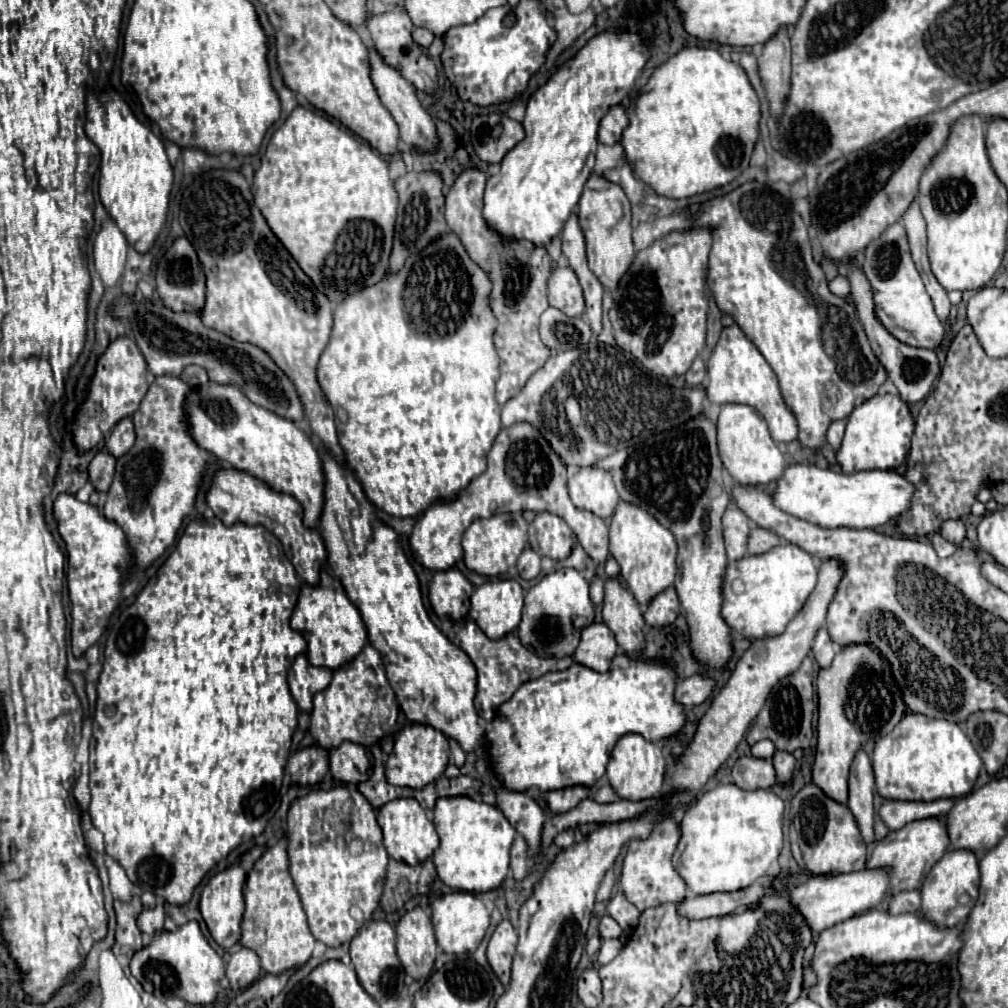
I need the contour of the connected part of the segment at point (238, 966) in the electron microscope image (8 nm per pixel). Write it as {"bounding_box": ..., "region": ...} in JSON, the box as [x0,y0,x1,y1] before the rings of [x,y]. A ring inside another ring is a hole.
{"bounding_box":[226,948,260,990],"region":[[[242,948],[230,956],[230,962],[226,966],[226,978],[232,990],[248,988],[258,976],[260,976],[260,960],[256,952]]]}

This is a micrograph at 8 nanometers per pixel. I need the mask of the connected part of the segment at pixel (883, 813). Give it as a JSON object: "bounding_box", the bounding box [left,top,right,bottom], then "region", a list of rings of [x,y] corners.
{"bounding_box":[880,798,954,830],"region":[[[942,798],[934,802],[884,800],[884,804],[880,806],[880,818],[886,822],[890,830],[898,830],[914,820],[944,818],[952,806],[954,806],[954,798]]]}

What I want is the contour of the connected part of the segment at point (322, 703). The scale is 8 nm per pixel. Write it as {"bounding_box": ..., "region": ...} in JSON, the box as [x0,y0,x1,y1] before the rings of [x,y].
{"bounding_box":[310,644,400,750],"region":[[[370,644],[346,666],[334,670],[334,678],[328,688],[314,696],[314,710],[310,714],[310,734],[318,746],[330,750],[344,740],[370,746],[380,738],[388,736],[398,720],[400,706],[396,702],[394,690],[386,680],[386,670],[382,656]]]}

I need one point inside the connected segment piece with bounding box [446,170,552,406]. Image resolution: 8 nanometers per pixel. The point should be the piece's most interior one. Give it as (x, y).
(518, 270)

